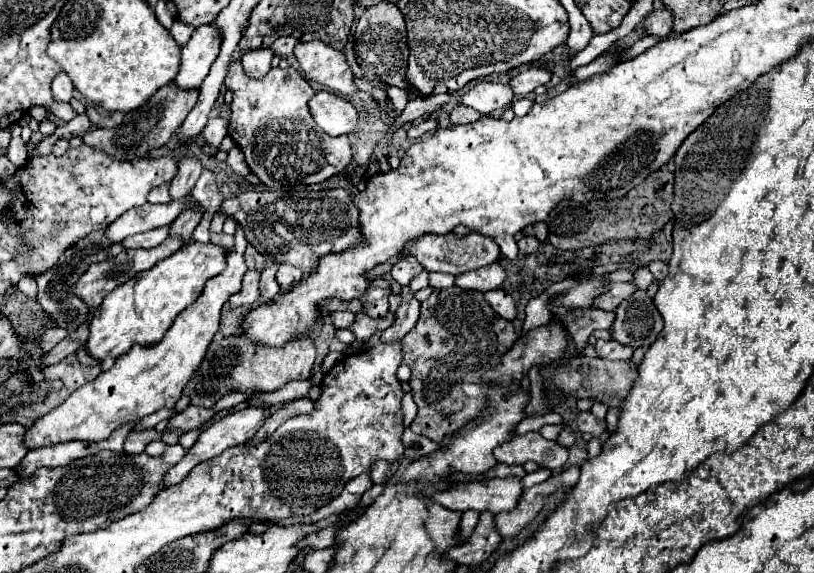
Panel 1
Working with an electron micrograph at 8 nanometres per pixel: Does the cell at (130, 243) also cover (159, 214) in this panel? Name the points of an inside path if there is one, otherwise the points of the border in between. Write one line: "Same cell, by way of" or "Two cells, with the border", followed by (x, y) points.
Two cells, with the border (123, 242), (124, 239), (127, 239), (129, 236), (136, 235), (136, 233), (144, 233), (144, 231), (151, 231), (153, 228), (156, 227), (171, 225)

